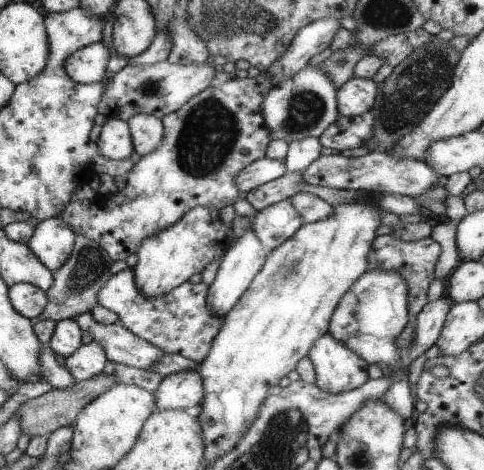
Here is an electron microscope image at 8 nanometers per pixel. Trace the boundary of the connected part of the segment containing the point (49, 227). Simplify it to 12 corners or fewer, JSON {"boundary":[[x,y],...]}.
{"boundary":[[56,217],[33,222],[25,246],[50,272],[71,252],[73,230]]}

